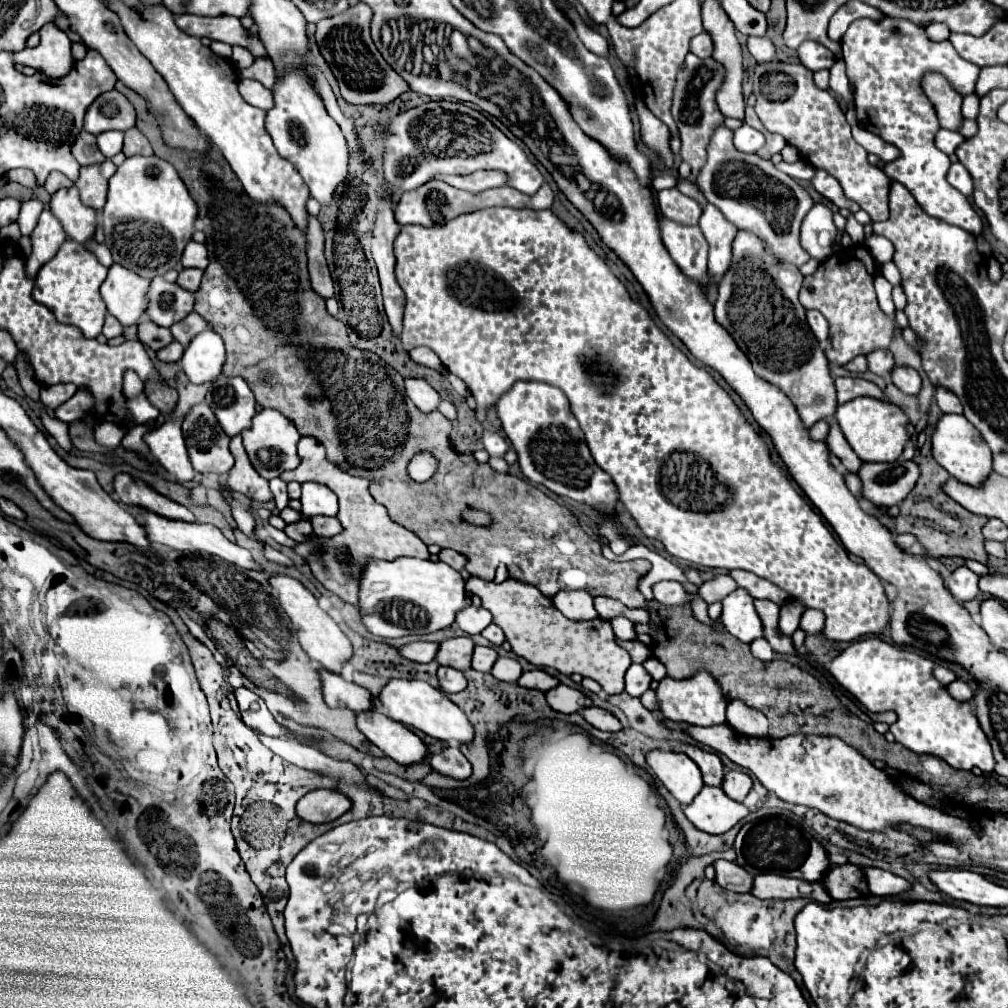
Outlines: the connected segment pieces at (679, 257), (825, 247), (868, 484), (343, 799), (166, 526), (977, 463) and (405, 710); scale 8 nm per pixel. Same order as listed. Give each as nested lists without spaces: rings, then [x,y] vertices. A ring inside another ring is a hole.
[[[658,217],[662,241],[676,261],[676,265],[692,279],[706,283],[706,261],[708,261],[708,247],[700,227],[686,227],[674,223],[670,219]]]
[[[814,203],[812,211],[802,221],[800,241],[802,247],[818,261],[824,261],[832,253],[832,243],[838,229],[832,223],[832,211],[824,203]]]
[[[898,459],[892,463],[864,463],[858,471],[864,483],[864,497],[874,505],[892,507],[906,499],[918,481],[918,463]]]
[[[314,789],[308,795],[304,795],[296,805],[298,817],[310,823],[334,821],[350,809],[352,801],[336,789]]]
[[[138,507],[138,515],[142,515],[144,519],[144,525],[142,529],[146,531],[148,539],[152,543],[158,543],[158,545],[166,545],[166,547],[172,547],[176,551],[184,551],[184,553],[196,553],[196,555],[218,555],[222,557],[224,561],[230,561],[234,565],[240,565],[240,567],[248,567],[248,569],[258,569],[258,565],[254,563],[252,555],[248,549],[242,549],[240,545],[228,541],[222,531],[210,523],[182,523],[180,519],[162,519],[162,515],[154,515],[154,511],[146,511],[144,507]]]
[[[942,415],[932,435],[932,455],[954,479],[970,483],[972,487],[978,487],[978,483],[990,479],[994,471],[990,447],[986,447],[986,441],[982,439],[980,431],[964,415]]]
[[[388,679],[378,695],[380,703],[388,709],[388,715],[394,721],[400,721],[412,729],[420,729],[430,737],[448,741],[450,745],[468,743],[474,737],[474,729],[468,721],[468,717],[460,711],[458,705],[454,705],[442,691],[428,685],[426,681],[418,679]]]

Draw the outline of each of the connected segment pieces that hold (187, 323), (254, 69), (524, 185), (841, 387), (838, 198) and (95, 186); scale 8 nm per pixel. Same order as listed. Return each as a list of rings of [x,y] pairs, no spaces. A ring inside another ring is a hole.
[[[192,311],[190,315],[186,315],[186,319],[174,323],[174,327],[170,327],[170,331],[172,331],[172,337],[186,347],[206,327],[208,327],[208,323],[198,313]]]
[[[256,57],[256,61],[252,63],[252,67],[248,69],[240,69],[240,77],[248,77],[248,79],[256,79],[260,81],[264,87],[272,87],[274,85],[274,65],[270,63],[270,59],[266,57]]]
[[[430,101],[430,103],[424,103],[420,107],[414,107],[402,115],[398,115],[390,123],[390,133],[386,135],[386,141],[384,141],[384,175],[386,175],[386,181],[392,185],[394,201],[398,201],[404,191],[410,191],[410,189],[424,185],[426,181],[430,181],[438,173],[442,173],[442,175],[468,175],[478,169],[506,171],[510,177],[508,185],[529,196],[534,195],[544,181],[538,167],[532,161],[528,161],[528,155],[524,153],[524,149],[518,143],[508,139],[480,111],[476,111],[464,103]]]
[[[836,377],[836,391],[838,391],[840,405],[856,399],[860,395],[868,395],[868,397],[876,397],[876,399],[884,397],[884,393],[874,383],[860,379],[860,377]]]
[[[822,169],[816,171],[816,177],[812,179],[812,185],[814,185],[814,189],[816,189],[820,195],[824,195],[826,199],[830,199],[830,201],[832,201],[834,205],[838,205],[840,209],[846,207],[846,209],[850,209],[852,213],[856,213],[856,211],[860,209],[858,203],[854,203],[854,201],[850,201],[850,199],[844,197],[838,179],[834,179],[830,173],[826,173],[826,171],[822,171]]]
[[[106,159],[104,163],[80,167],[80,179],[76,181],[76,187],[80,191],[80,201],[84,205],[100,211],[106,203],[108,179],[114,173],[116,173],[116,165],[110,159]]]

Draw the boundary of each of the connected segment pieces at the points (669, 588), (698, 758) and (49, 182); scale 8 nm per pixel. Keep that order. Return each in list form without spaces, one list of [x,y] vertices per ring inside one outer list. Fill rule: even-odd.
[[[660,581],[652,587],[654,593],[654,601],[658,601],[660,605],[688,605],[692,603],[692,593],[686,591],[686,587],[680,581]]]
[[[686,743],[678,745],[674,751],[686,753],[700,767],[706,785],[714,785],[714,787],[722,785],[724,765],[722,765],[722,761],[720,761],[720,757],[716,753],[710,753],[710,751],[704,751],[700,747],[696,747],[696,745],[686,745]]]
[[[54,171],[54,173],[48,175],[48,179],[46,179],[46,183],[44,183],[44,189],[52,195],[52,193],[58,191],[60,187],[70,187],[70,185],[72,185],[72,181],[66,179],[66,175],[62,175],[60,171]]]

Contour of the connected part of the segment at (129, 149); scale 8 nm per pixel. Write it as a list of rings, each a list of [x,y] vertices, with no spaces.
[[[132,127],[124,133],[124,155],[132,157],[132,155],[152,155],[152,147],[148,143],[148,139],[142,135],[142,131],[138,131],[138,127]]]

